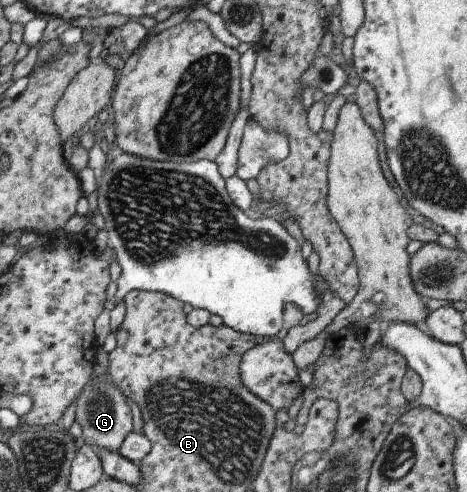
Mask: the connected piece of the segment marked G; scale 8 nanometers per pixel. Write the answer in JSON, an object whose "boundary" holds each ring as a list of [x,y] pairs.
{"boundary":[[[108,373],[96,378],[92,375],[89,383],[75,397],[75,417],[81,425],[86,444],[90,444],[94,449],[117,451],[126,436],[133,431],[132,412],[125,399],[121,389],[109,379]]]}

